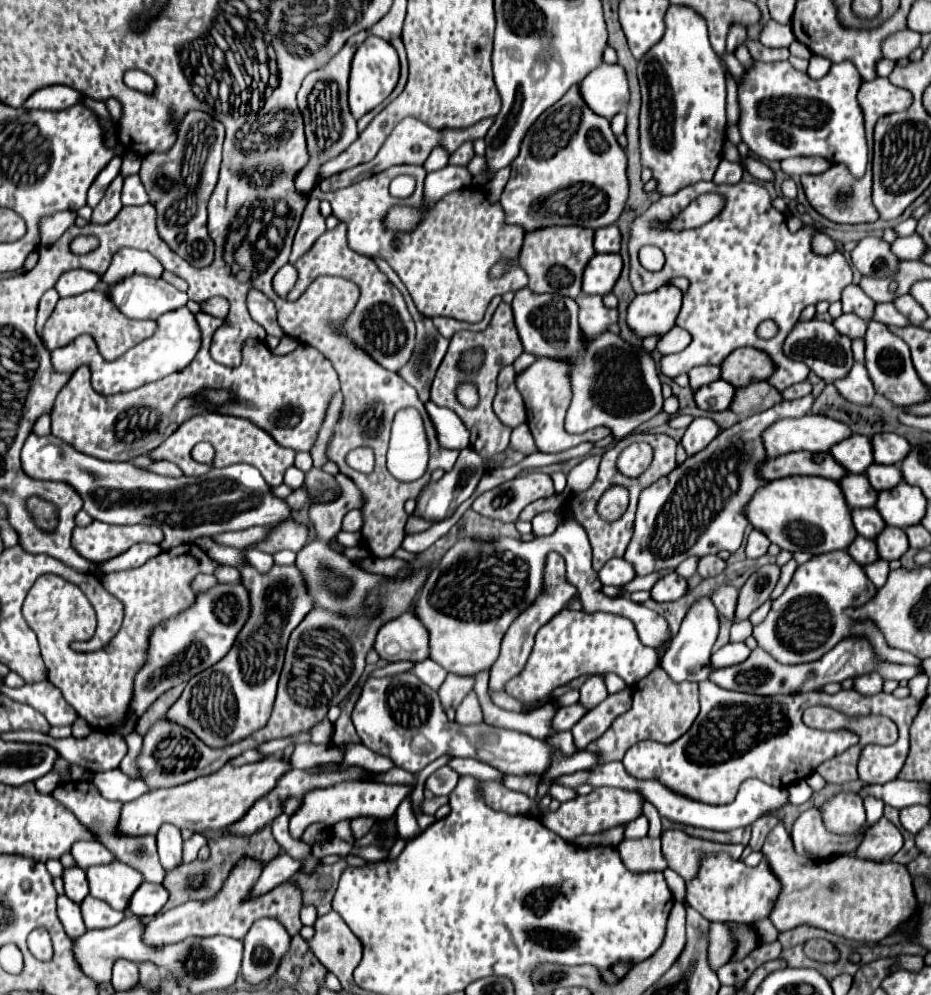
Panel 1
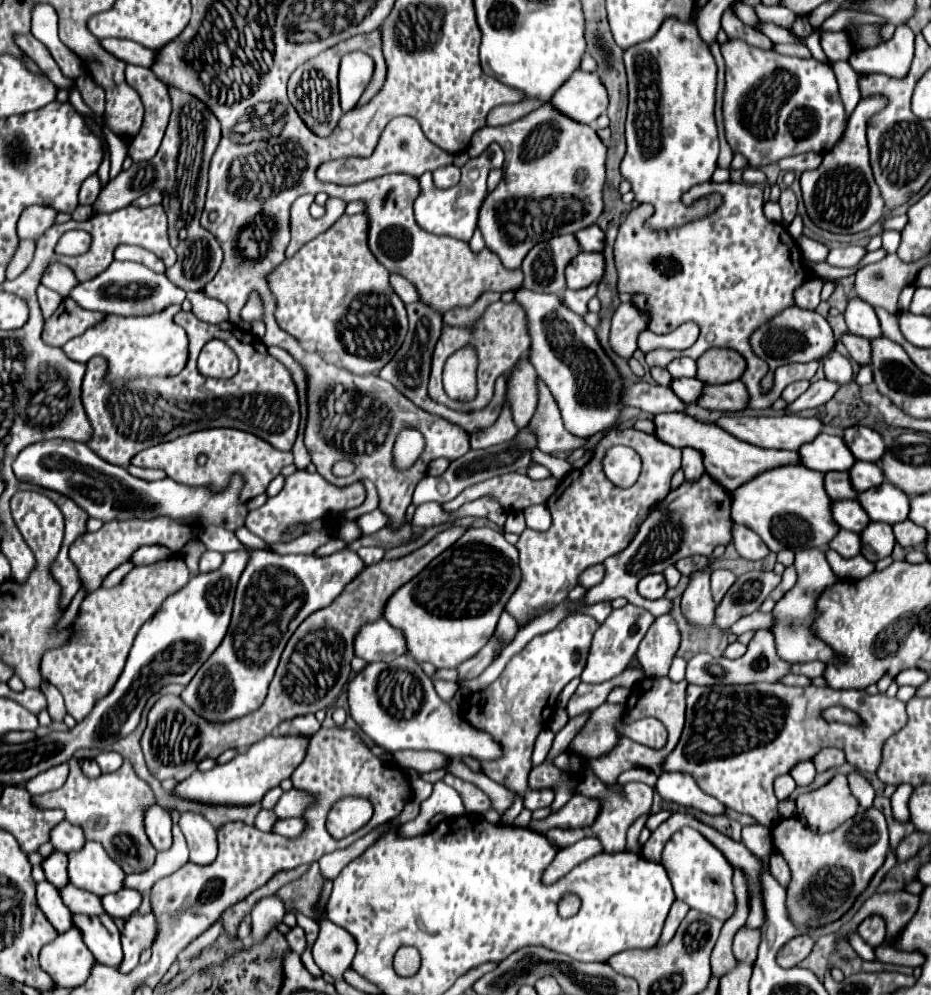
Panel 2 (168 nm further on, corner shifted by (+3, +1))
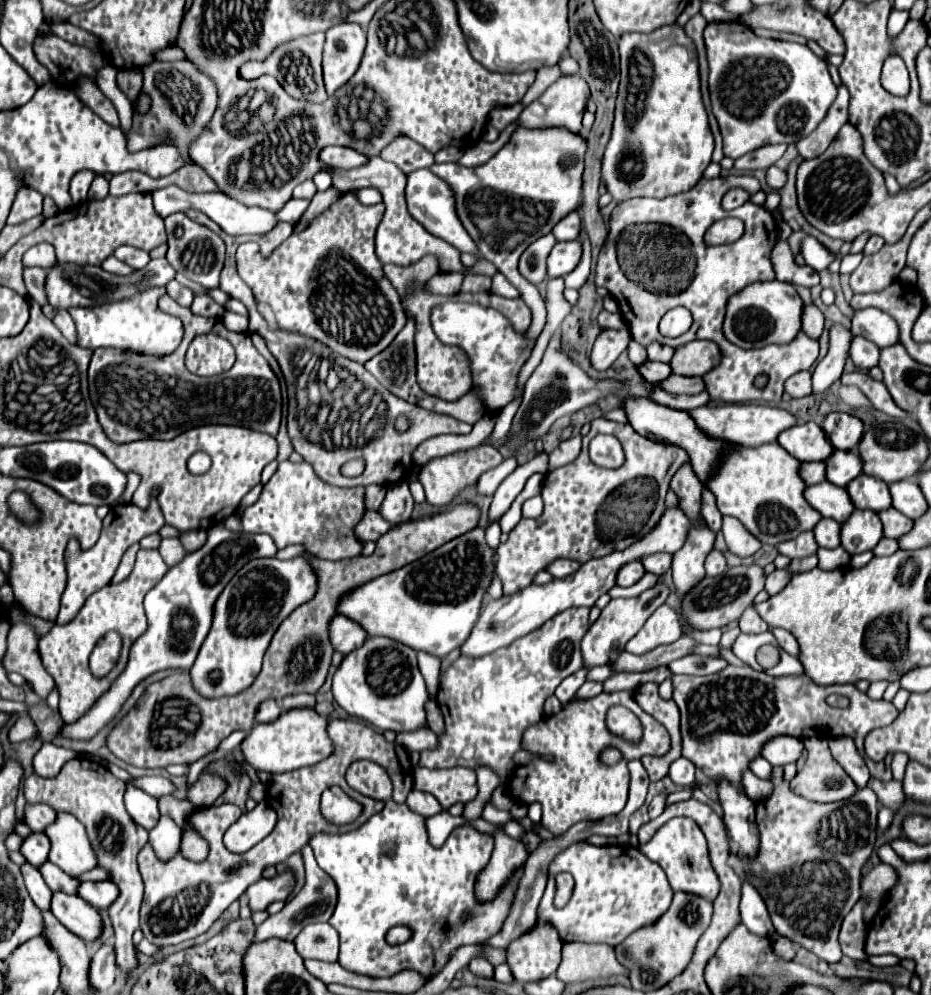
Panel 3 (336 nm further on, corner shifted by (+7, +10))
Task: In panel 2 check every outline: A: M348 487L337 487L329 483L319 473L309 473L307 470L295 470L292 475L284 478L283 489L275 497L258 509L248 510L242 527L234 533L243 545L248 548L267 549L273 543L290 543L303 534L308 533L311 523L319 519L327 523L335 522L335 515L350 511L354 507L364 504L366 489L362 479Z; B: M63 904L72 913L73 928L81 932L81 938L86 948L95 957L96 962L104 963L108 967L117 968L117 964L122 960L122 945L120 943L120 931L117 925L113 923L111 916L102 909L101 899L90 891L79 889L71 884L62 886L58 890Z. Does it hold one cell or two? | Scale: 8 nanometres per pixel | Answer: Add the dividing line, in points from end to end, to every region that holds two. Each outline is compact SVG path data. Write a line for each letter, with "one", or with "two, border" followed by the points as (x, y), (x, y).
A: two, border (244, 524), (256, 535), (268, 545)
B: two, border (104, 913), (90, 915), (74, 912), (72, 914)

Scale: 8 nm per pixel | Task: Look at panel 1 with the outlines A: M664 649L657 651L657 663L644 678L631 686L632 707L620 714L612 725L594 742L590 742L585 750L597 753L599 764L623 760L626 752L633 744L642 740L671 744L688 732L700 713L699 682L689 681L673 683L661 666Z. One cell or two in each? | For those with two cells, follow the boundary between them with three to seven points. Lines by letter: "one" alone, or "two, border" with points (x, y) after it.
A: one

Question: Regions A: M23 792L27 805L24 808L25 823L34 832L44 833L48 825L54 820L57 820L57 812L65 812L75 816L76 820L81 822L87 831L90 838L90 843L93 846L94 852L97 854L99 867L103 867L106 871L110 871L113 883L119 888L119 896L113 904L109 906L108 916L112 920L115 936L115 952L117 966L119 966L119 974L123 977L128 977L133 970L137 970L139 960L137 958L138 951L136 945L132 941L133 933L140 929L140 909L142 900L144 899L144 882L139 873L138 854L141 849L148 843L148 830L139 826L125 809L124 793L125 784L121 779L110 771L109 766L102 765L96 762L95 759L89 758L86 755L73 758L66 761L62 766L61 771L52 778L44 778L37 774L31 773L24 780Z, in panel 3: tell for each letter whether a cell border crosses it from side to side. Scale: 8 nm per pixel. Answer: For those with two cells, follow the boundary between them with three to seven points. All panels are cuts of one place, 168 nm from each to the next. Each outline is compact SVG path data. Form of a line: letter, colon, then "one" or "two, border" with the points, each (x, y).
A: two, border (27, 803), (46, 803), (57, 811)

